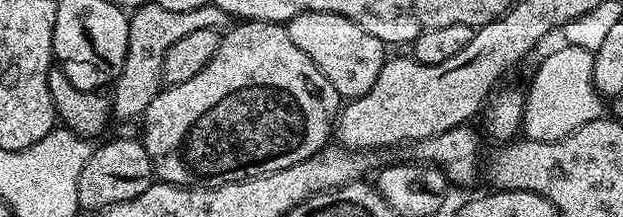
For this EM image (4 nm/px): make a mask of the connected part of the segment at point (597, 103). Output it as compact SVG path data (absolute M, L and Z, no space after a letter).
M566 42L560 43L560 48L555 48L543 61L539 64L539 69L531 76L531 85L525 88L525 99L523 101L523 126L521 129L522 135L529 140L536 140L537 142L553 142L565 138L569 134L573 134L581 126L585 126L589 122L600 119L605 112L605 100L600 96L597 86L593 82L593 62L595 61L595 54L589 50L581 50L581 46L573 46Z

